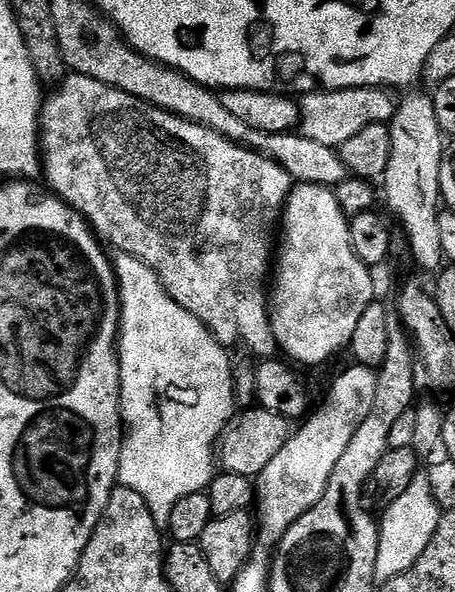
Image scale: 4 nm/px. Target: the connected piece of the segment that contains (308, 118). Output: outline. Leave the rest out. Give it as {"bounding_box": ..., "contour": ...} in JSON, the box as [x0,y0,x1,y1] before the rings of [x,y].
{"bounding_box":[300,88,396,149],"contour":[[[341,88],[340,90],[315,90],[305,93],[300,100],[300,132],[320,142],[323,146],[339,149],[348,138],[360,134],[364,126],[389,125],[396,111],[396,100],[384,88]]]}

